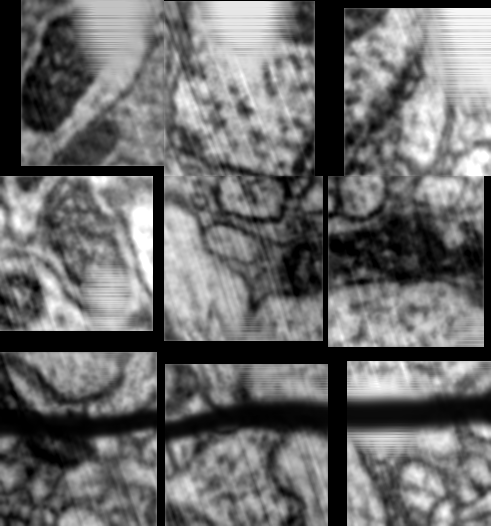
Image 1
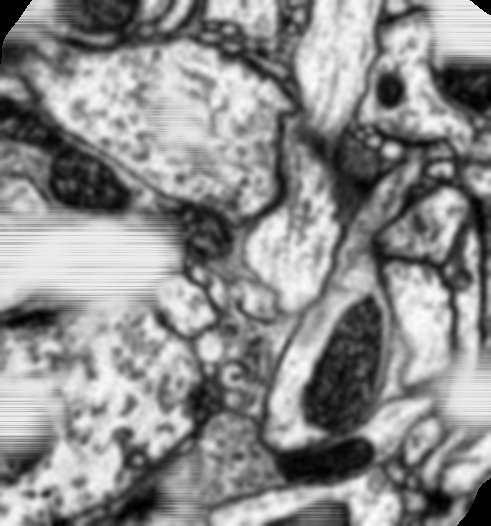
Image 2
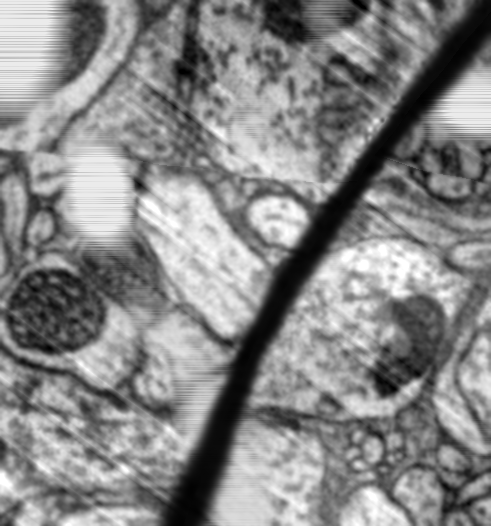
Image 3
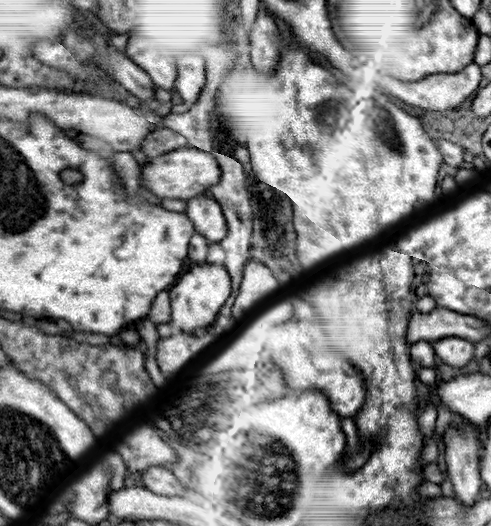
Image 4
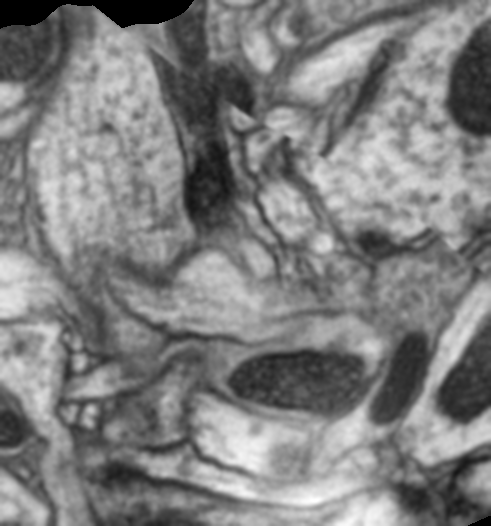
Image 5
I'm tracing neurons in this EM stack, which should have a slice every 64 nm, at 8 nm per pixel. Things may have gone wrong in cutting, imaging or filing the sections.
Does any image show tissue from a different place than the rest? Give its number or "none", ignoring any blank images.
none

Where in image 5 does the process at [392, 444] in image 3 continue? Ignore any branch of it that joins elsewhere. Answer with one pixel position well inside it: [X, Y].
[15, 176]

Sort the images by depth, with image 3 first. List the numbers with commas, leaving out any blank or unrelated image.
3, 4, 1, 5, 2

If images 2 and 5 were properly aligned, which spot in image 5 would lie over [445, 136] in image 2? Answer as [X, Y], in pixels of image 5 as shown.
[52, 411]

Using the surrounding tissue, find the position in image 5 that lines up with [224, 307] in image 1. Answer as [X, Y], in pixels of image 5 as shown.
[206, 281]

